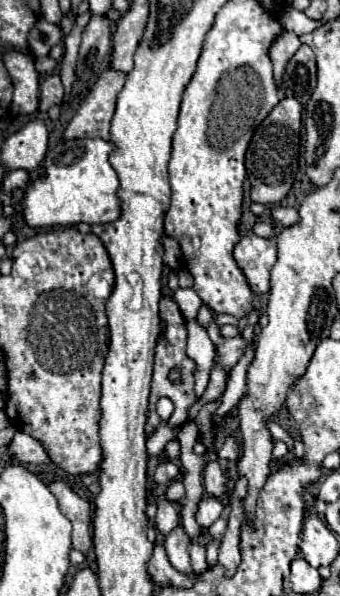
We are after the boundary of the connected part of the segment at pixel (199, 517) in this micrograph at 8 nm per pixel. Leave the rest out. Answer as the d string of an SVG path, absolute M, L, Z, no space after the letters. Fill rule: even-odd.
M202 498L198 502L198 508L196 508L196 522L202 526L202 528L210 528L222 514L224 510L224 504L218 500L218 498Z

